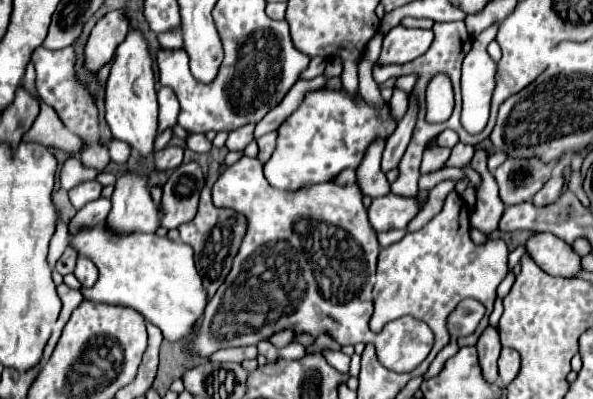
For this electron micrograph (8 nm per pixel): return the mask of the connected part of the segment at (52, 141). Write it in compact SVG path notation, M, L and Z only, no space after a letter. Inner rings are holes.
M40 103L40 112L38 118L34 120L32 128L24 136L26 140L36 140L48 148L62 148L68 152L80 152L82 142L74 134L64 128L64 122L60 116L56 116L56 110L48 104Z

